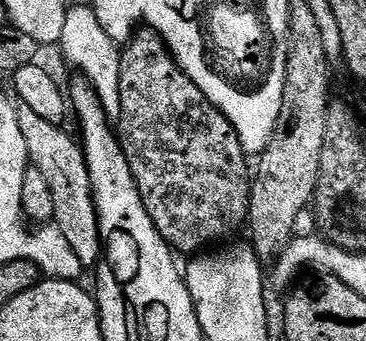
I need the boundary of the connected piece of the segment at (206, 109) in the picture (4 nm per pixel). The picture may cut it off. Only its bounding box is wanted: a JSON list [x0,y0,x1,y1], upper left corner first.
[118,26,253,254]

